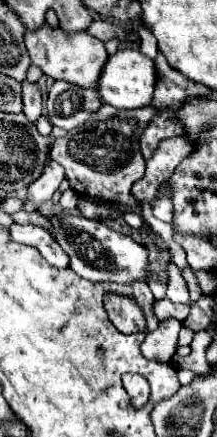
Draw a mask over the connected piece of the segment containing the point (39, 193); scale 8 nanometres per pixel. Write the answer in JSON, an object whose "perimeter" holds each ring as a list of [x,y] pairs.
{"perimeter":[[[55,160],[45,164],[45,170],[41,174],[39,180],[35,180],[35,184],[29,186],[29,202],[25,202],[25,212],[35,212],[39,208],[39,204],[51,200],[53,192],[59,188],[61,180],[65,178],[65,170],[61,164],[57,164]]]}

